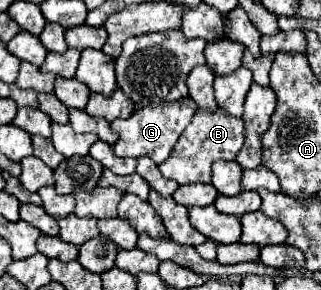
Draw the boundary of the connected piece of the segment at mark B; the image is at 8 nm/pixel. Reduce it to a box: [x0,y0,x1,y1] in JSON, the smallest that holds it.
[158,110,244,186]

